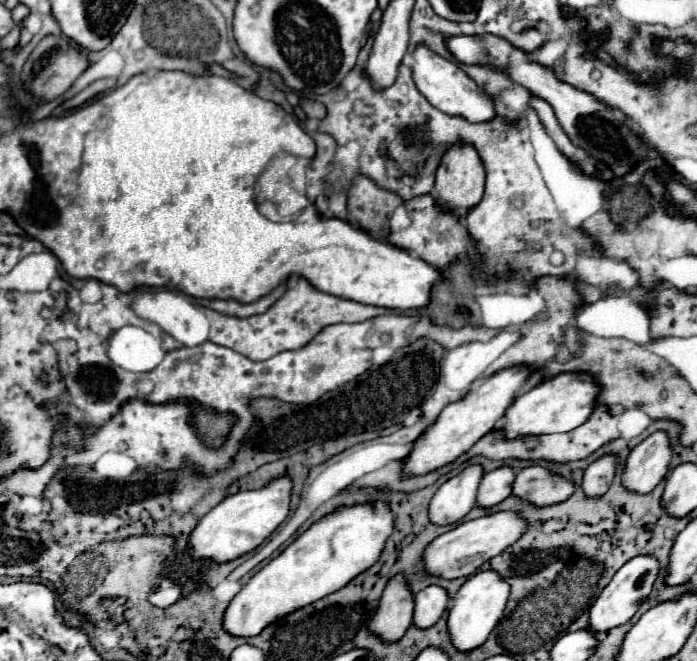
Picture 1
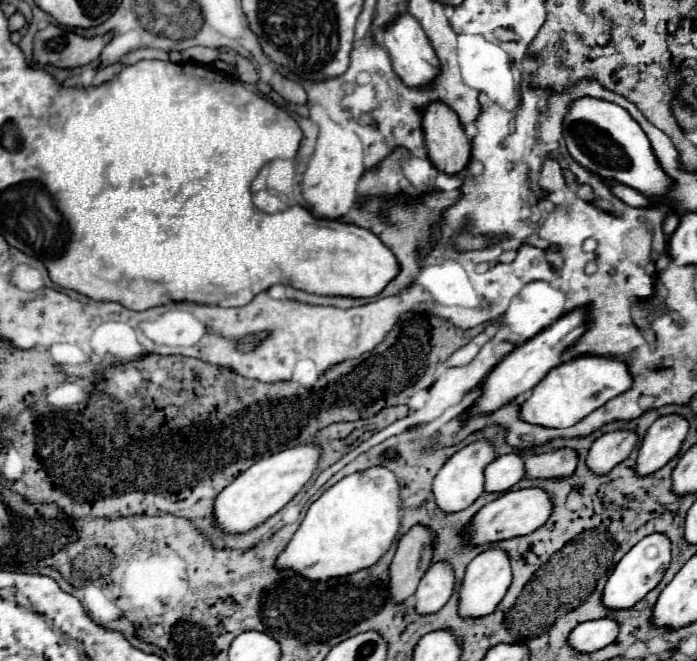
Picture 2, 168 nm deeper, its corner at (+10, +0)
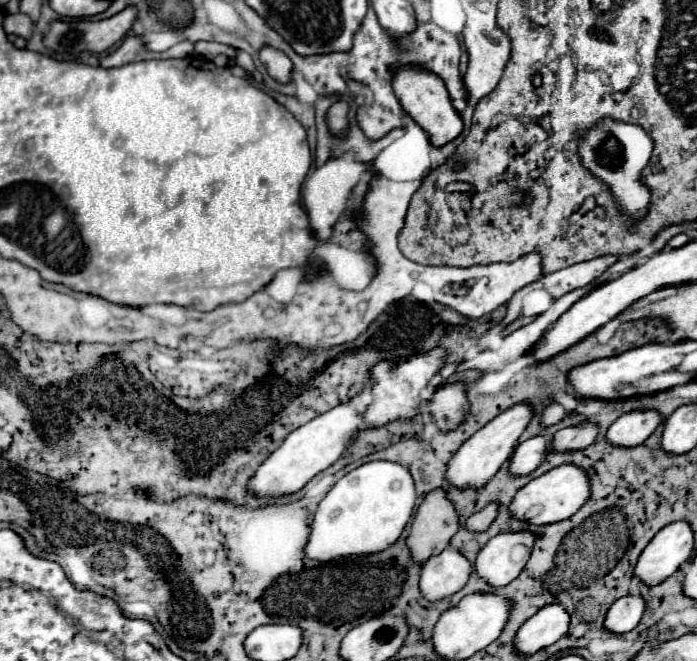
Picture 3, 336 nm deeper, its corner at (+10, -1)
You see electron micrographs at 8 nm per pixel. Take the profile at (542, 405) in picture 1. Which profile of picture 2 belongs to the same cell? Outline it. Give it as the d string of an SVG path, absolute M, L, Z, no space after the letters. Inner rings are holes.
M582 355L550 369L548 375L534 387L532 395L526 401L522 401L520 417L534 425L570 427L584 419L588 413L592 413L594 409L602 407L612 397L628 391L632 383L634 379L628 369L628 363L624 363L622 359Z

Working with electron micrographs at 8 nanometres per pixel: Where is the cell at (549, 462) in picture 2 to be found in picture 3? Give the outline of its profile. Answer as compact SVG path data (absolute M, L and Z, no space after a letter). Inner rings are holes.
M582 424L578 428L564 428L558 430L548 444L546 452L572 452L572 450L584 450L588 448L598 434L596 424Z

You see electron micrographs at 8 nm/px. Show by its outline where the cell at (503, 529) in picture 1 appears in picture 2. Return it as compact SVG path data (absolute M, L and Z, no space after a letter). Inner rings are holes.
M540 487L506 491L500 499L488 503L474 515L474 519L470 523L472 543L482 545L482 543L494 543L494 541L510 539L510 537L518 537L518 535L528 535L548 521L548 517L552 515L552 509L554 509L554 505L552 505L548 491L544 491Z

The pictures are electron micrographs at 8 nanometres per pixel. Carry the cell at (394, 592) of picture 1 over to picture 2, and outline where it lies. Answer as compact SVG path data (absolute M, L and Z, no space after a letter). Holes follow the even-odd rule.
M414 525L398 541L394 561L390 565L390 589L396 603L402 603L412 595L432 565L432 551L436 543L436 531L424 525Z

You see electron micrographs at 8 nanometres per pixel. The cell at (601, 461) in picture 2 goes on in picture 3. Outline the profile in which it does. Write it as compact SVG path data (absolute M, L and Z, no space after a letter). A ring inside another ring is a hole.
M634 410L620 416L606 432L608 444L616 448L634 448L642 444L662 422L662 416L656 410Z

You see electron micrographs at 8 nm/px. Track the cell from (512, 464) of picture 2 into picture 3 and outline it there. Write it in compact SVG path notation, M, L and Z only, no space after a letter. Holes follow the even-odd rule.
M536 436L532 440L518 444L514 448L514 454L510 456L508 472L512 476L528 476L530 472L534 472L540 466L540 462L544 460L546 444L548 444L548 440L542 436Z

